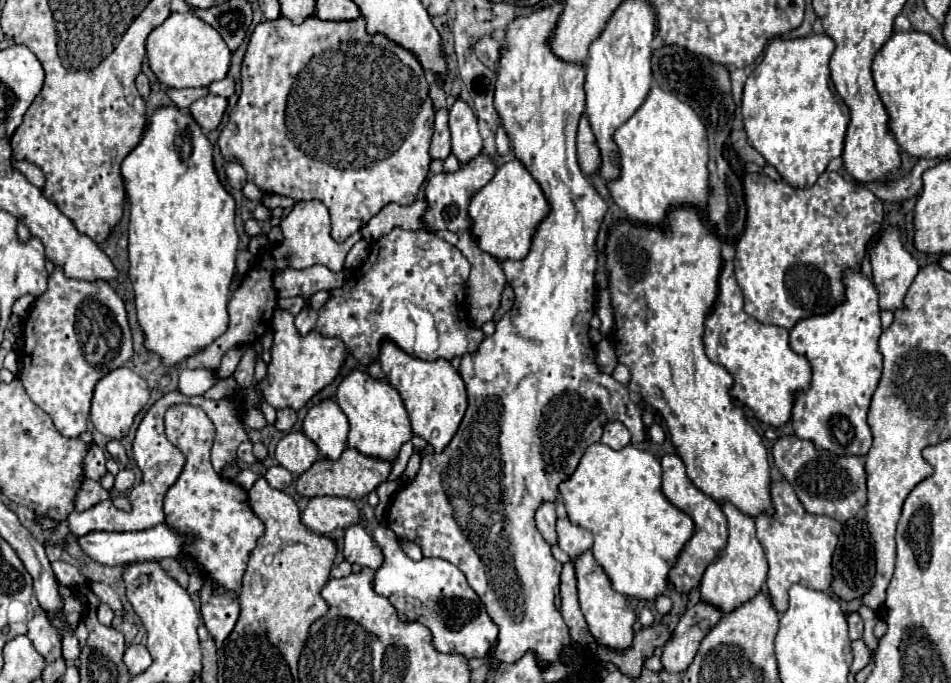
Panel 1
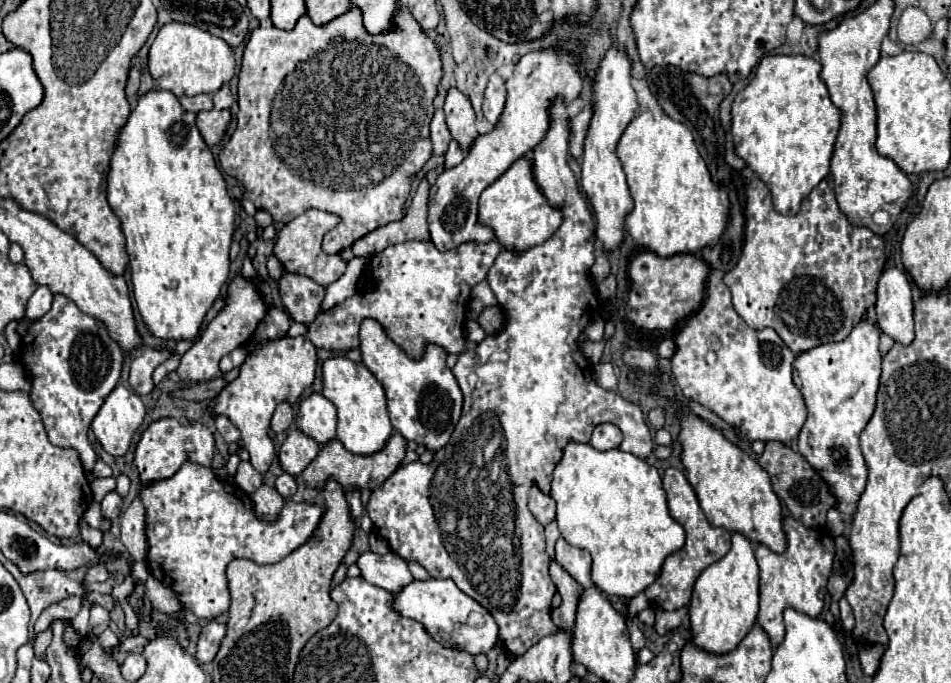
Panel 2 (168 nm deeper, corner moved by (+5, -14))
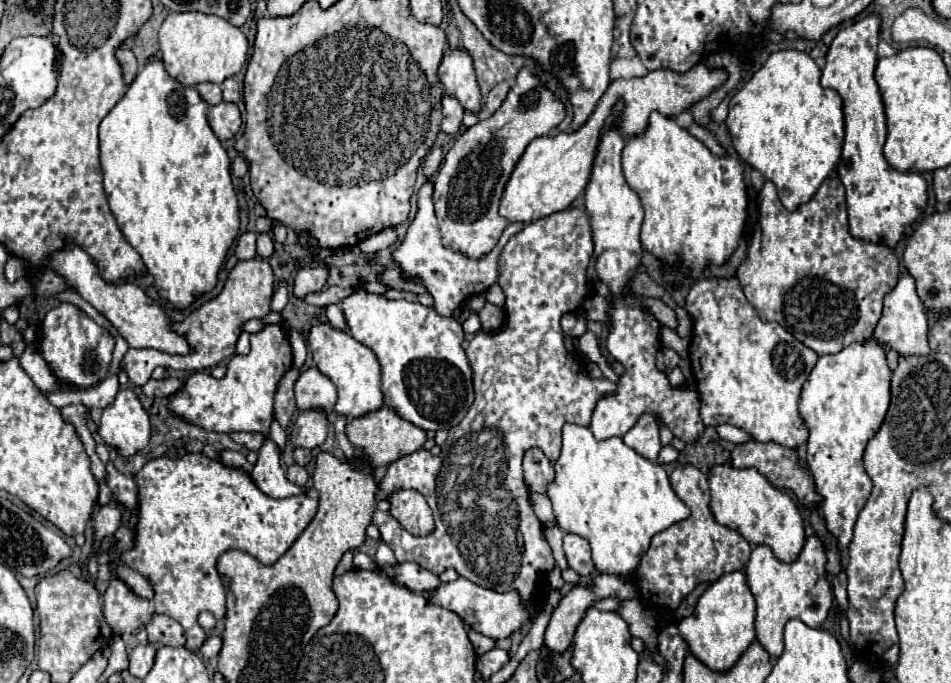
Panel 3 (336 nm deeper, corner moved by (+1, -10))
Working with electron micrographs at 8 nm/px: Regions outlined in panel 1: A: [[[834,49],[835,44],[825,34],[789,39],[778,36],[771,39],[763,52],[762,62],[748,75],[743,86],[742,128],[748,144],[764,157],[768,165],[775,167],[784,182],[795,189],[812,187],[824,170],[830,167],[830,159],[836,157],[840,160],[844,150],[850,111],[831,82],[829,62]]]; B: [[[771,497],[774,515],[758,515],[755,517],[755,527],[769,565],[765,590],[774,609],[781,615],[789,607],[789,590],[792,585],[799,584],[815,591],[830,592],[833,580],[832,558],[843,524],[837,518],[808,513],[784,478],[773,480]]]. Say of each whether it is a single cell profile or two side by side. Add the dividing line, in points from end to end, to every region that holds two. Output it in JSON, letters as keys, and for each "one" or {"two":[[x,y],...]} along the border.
{"A":"one","B":"one"}

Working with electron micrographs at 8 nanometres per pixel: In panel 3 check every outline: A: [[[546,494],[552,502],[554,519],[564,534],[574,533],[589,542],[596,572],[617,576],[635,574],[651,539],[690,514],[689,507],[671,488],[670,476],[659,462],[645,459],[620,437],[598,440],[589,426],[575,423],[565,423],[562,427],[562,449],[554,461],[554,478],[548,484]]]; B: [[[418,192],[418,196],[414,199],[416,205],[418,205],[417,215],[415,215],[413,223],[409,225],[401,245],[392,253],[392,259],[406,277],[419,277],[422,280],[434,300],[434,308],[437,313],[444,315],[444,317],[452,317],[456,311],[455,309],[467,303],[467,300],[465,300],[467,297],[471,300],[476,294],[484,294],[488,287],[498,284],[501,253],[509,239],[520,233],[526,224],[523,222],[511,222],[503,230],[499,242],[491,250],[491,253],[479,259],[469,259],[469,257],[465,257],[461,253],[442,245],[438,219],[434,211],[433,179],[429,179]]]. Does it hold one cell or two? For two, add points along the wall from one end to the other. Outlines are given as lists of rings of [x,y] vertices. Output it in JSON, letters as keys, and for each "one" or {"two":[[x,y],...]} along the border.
{"A":"one","B":"one"}

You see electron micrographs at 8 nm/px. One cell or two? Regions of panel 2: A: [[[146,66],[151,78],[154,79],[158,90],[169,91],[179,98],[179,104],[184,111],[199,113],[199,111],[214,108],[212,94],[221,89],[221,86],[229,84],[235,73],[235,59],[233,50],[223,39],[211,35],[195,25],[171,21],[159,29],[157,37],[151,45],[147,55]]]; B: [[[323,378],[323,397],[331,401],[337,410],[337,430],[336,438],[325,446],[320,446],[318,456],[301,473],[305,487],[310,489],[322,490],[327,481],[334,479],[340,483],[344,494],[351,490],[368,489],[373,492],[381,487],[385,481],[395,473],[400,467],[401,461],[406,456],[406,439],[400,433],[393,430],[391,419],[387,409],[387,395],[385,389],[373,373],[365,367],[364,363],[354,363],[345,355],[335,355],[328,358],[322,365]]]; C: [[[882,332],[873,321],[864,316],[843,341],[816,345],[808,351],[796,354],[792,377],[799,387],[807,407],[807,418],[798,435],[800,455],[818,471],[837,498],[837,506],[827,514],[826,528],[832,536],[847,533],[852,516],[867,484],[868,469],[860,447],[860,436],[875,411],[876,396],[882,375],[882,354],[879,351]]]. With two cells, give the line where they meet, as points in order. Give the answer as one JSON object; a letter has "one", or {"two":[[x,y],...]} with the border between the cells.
{"A":{"two":[[211,95],[201,93],[192,96],[181,96],[179,98]]},"B":{"two":[[393,431],[380,450],[367,455],[354,454],[346,450],[336,437]]},"C":"one"}

